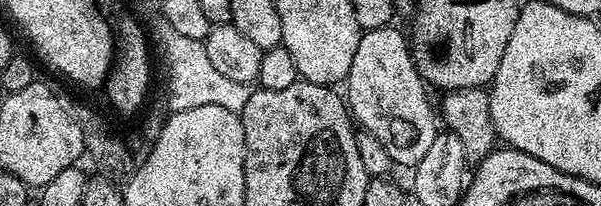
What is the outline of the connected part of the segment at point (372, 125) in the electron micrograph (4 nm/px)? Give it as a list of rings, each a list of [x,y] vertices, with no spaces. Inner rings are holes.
[[[396,26],[364,32],[358,50],[354,50],[354,62],[350,62],[346,87],[346,103],[353,121],[378,138],[393,165],[414,166],[422,162],[438,131],[438,112],[428,101],[429,89],[414,66],[405,33],[403,36]]]

